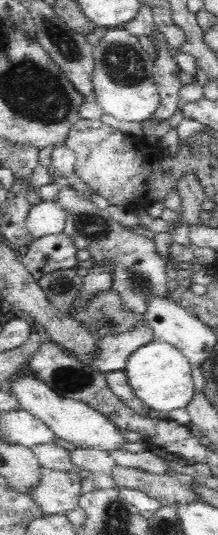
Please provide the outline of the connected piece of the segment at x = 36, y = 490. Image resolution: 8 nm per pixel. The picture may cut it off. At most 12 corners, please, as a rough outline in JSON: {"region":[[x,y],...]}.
{"region":[[39,466],[28,490],[42,514],[79,506],[76,471]]}

